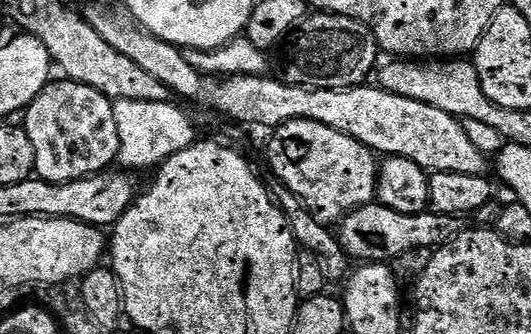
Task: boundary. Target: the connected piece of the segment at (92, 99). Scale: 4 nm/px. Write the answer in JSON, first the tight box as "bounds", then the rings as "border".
{"bounds":[24,80,121,182],"border":[[[54,80],[46,85],[40,96],[36,96],[36,100],[32,100],[32,104],[24,111],[24,128],[28,132],[28,140],[32,140],[32,148],[36,151],[34,173],[45,182],[71,182],[109,170],[117,163],[121,148],[113,111],[114,102],[88,84],[61,81]]]}

